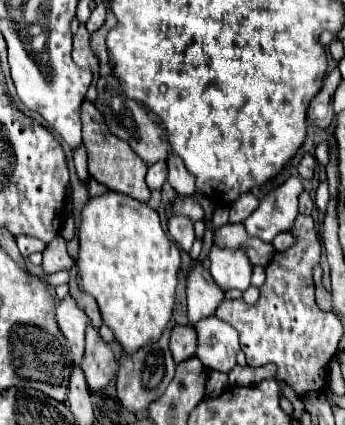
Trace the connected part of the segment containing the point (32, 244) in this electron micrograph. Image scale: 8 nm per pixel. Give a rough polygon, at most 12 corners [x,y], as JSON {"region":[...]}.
{"region":[[17,238],[21,252],[41,252],[45,244],[41,240]]}

